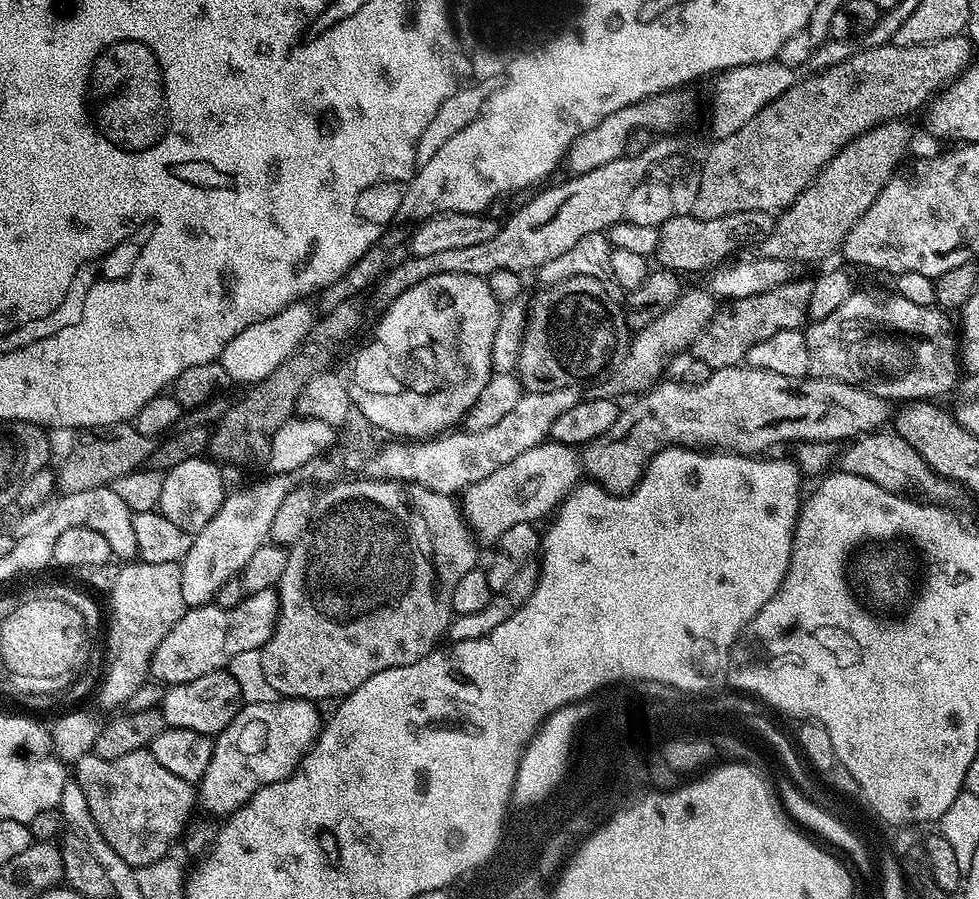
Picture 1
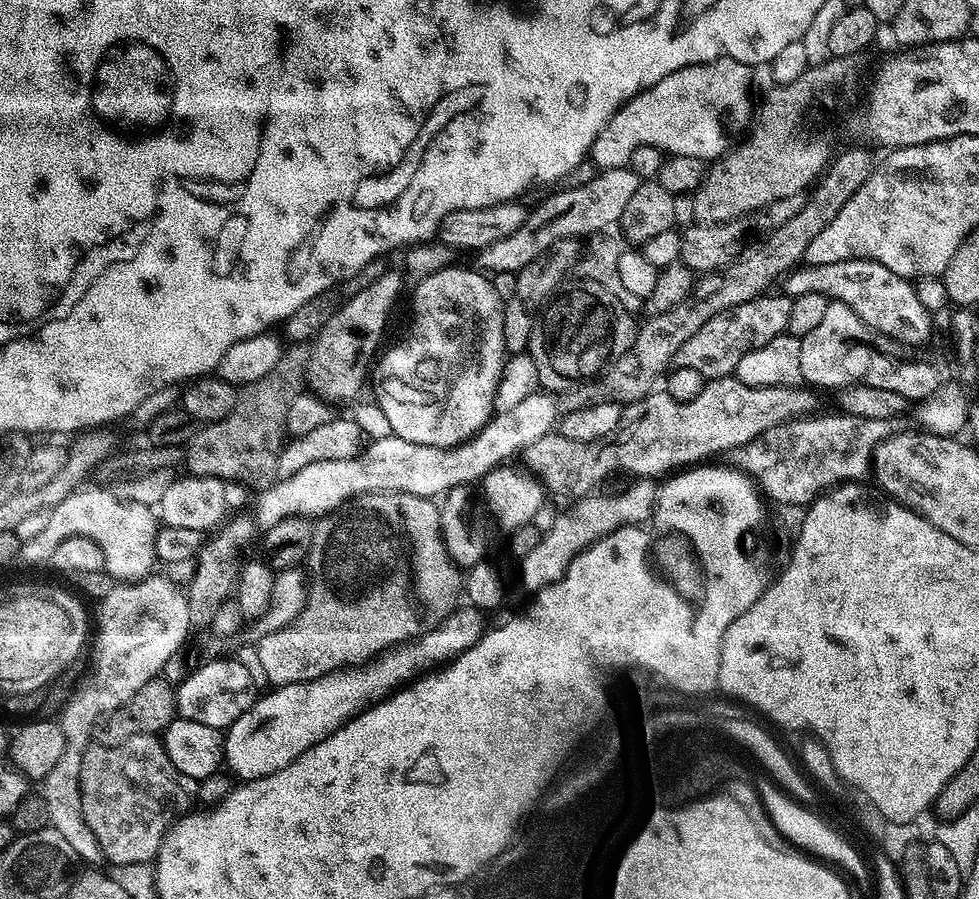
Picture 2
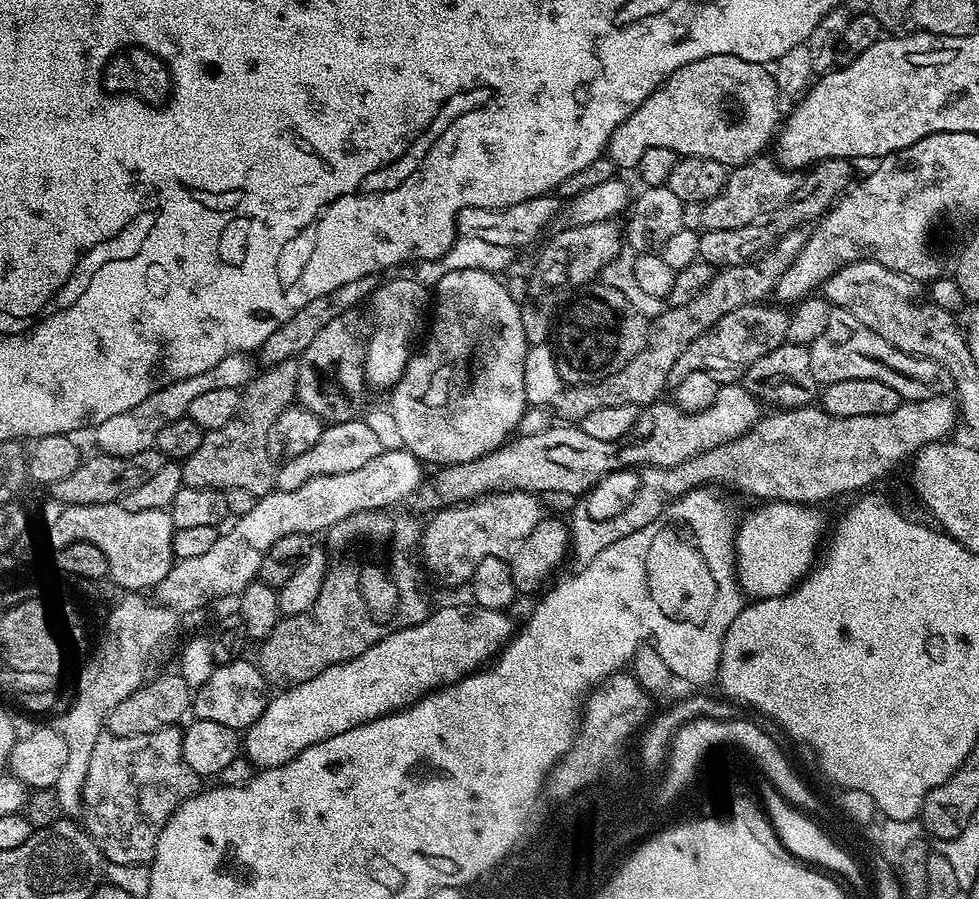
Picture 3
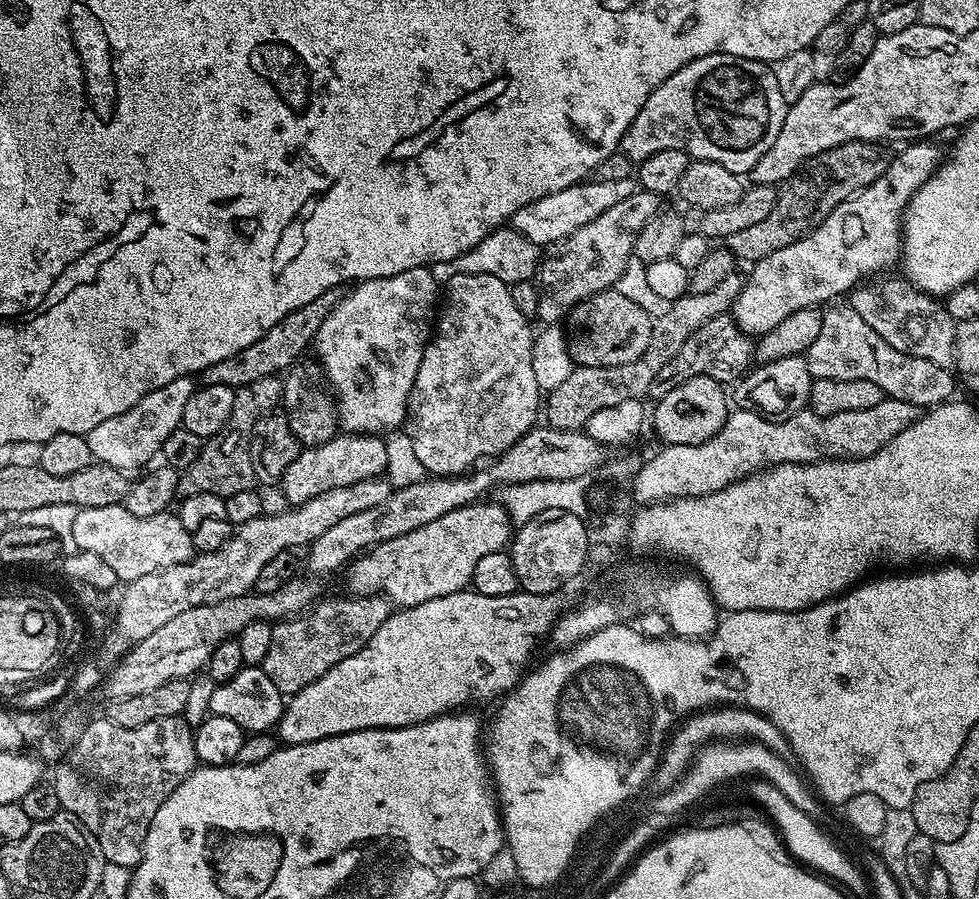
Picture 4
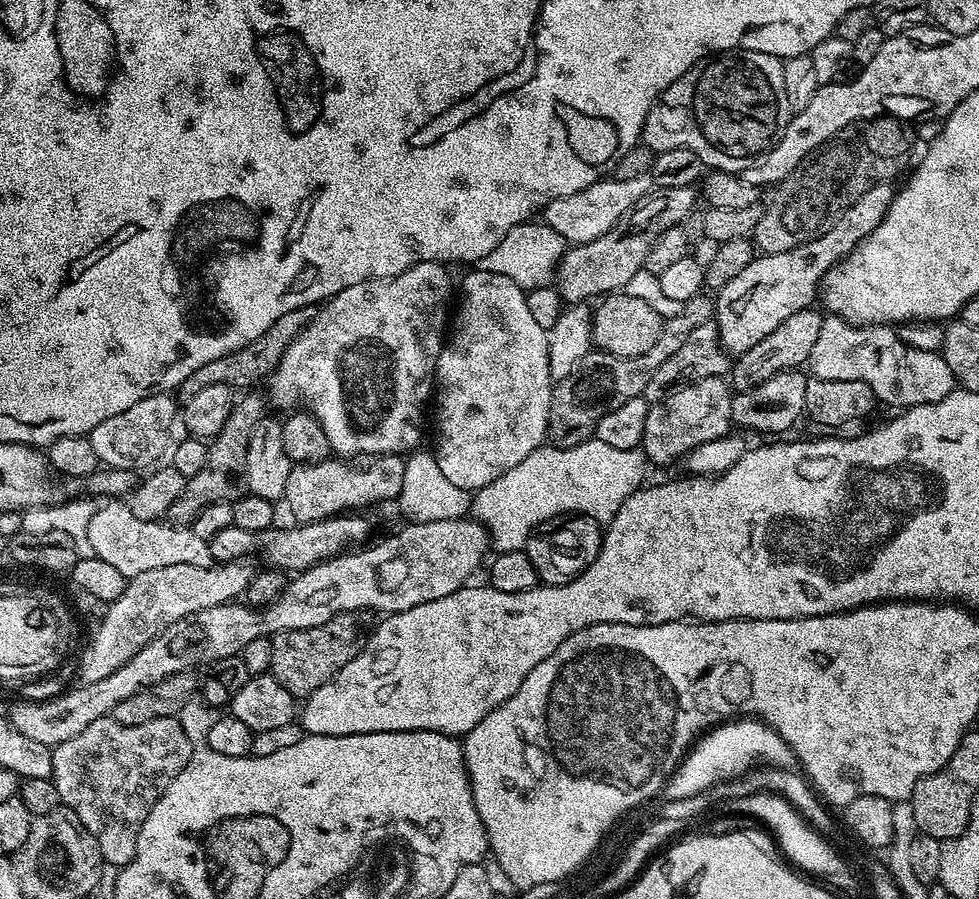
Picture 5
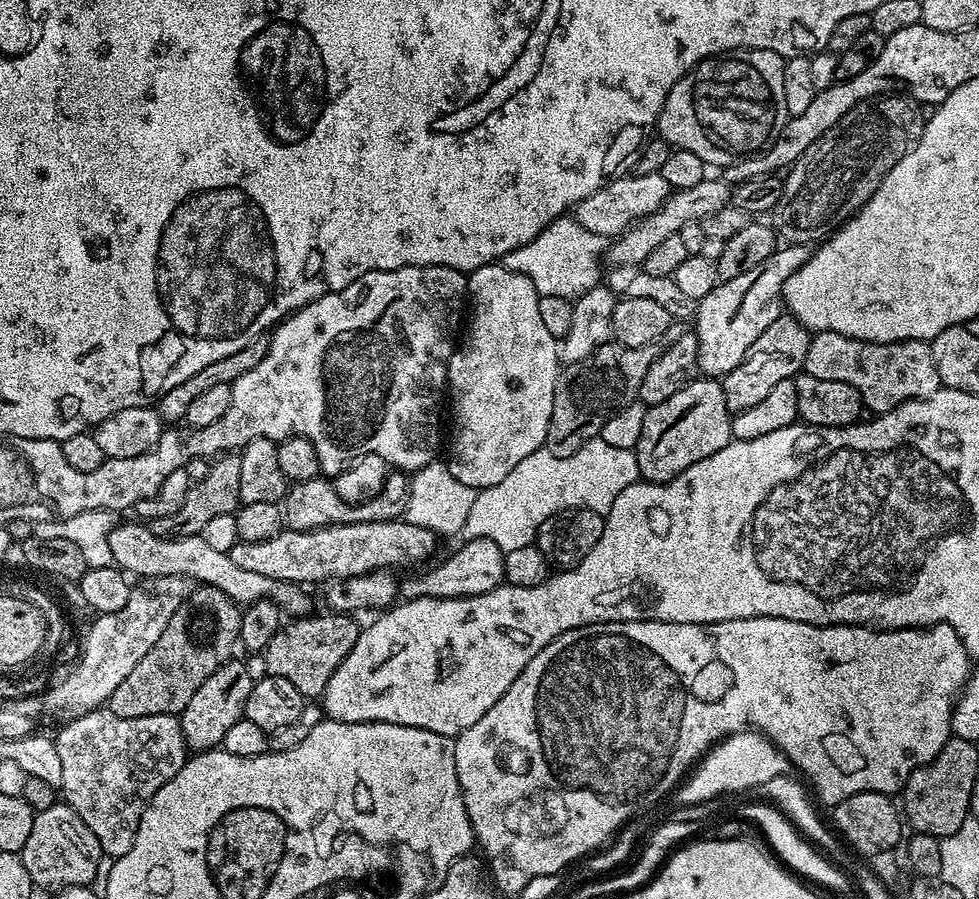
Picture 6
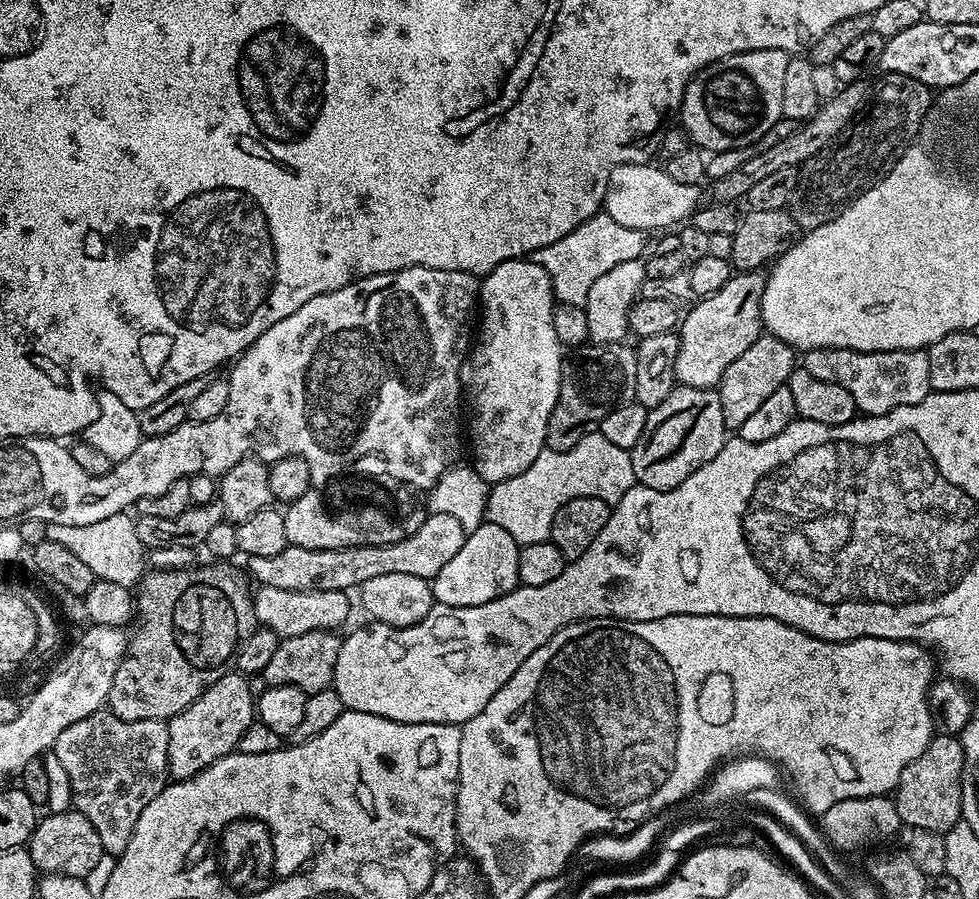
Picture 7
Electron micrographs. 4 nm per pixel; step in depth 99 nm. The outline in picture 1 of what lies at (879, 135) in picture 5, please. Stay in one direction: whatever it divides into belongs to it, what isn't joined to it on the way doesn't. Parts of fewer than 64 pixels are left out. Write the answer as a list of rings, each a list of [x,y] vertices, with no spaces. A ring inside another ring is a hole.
[[[742,210],[738,214],[726,214],[722,218],[703,220],[694,215],[674,215],[659,228],[654,260],[669,272],[709,273],[729,259],[731,252],[744,248],[747,244],[759,246],[776,229],[776,216],[762,210]]]

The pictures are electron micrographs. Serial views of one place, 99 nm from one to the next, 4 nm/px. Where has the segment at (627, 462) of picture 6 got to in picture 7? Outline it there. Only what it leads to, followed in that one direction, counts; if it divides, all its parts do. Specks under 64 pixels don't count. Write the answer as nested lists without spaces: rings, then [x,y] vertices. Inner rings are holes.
[[[595,431],[568,451],[550,451],[545,448],[522,474],[493,485],[489,489],[485,517],[489,523],[501,526],[506,530],[517,544],[521,546],[537,544],[551,537],[554,514],[566,502],[573,501],[574,498],[596,497],[600,501],[606,501],[610,506],[614,506],[630,489],[635,487],[635,484],[636,475],[633,470],[631,453],[625,448],[615,446],[614,442],[607,441],[604,435]]]

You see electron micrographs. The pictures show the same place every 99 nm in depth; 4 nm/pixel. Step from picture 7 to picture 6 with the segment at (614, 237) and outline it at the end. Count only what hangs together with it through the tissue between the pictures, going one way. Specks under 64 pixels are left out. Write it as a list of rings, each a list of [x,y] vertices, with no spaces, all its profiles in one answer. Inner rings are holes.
[[[565,214],[559,220],[550,222],[550,226],[546,226],[538,238],[506,254],[502,263],[510,271],[520,272],[530,278],[541,296],[557,296],[575,301],[577,296],[586,294],[601,283],[600,260],[602,264],[605,252],[605,237],[586,230],[571,215]]]

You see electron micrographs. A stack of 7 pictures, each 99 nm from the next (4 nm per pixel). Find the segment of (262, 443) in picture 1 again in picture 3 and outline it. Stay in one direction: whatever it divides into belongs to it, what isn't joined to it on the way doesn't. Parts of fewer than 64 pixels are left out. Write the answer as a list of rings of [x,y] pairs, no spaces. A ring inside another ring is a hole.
[[[287,360],[265,367],[264,373],[253,375],[250,383],[245,384],[240,392],[238,414],[213,432],[205,432],[202,446],[182,461],[182,478],[186,488],[214,488],[227,490],[237,487],[252,491],[259,498],[273,491],[276,482],[274,464],[268,461],[264,448],[258,441],[264,431],[275,429],[278,414],[293,407],[296,400],[296,382],[298,366],[296,360]]]

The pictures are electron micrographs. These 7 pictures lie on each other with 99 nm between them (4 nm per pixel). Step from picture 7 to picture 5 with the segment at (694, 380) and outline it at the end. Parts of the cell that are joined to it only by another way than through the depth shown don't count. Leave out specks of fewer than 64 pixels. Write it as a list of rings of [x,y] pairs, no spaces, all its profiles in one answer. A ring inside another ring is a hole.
[[[888,182],[875,184],[870,190],[866,190],[866,194],[862,194],[860,200],[853,202],[818,238],[802,246],[794,246],[782,254],[757,255],[756,259],[750,262],[750,266],[746,266],[746,270],[742,270],[734,279],[726,282],[726,286],[722,286],[714,296],[714,319],[723,348],[738,358],[746,350],[750,350],[750,346],[758,346],[758,342],[762,342],[766,334],[778,330],[778,326],[782,326],[782,322],[786,322],[790,314],[813,307],[812,299],[815,296],[817,299],[824,283],[824,275],[844,257],[849,256],[864,241],[864,237],[869,236],[880,225],[882,218],[888,213],[894,195],[892,187],[893,185]]]

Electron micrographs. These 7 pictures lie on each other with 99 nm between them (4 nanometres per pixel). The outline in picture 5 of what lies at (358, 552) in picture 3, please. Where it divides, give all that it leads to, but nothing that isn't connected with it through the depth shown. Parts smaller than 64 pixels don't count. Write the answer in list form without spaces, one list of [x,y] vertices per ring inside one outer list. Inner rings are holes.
[[[343,612],[332,620],[322,622],[322,626],[314,626],[306,630],[290,630],[289,632],[277,632],[271,637],[272,660],[270,663],[270,675],[275,678],[290,694],[297,698],[307,698],[311,692],[318,690],[327,680],[332,680],[346,662],[350,662],[360,653],[366,643],[366,628],[360,625],[361,617],[354,612]]]

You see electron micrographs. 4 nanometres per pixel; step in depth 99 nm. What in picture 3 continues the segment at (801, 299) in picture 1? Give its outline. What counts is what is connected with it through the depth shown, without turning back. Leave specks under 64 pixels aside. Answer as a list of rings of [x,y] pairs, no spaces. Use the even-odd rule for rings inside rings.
[[[776,302],[738,306],[738,310],[722,314],[722,318],[718,318],[710,330],[698,334],[698,338],[694,338],[694,342],[690,342],[690,346],[678,354],[678,362],[674,362],[674,370],[670,370],[668,375],[669,385],[680,384],[686,374],[695,372],[710,374],[721,386],[743,381],[744,371],[754,366],[762,354],[786,343],[789,315],[789,309]]]

